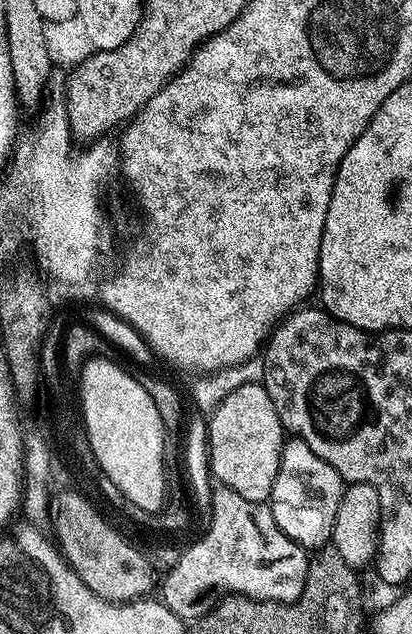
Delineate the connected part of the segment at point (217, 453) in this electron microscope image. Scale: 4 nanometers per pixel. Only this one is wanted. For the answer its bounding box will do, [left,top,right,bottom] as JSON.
[210,382,285,503]

